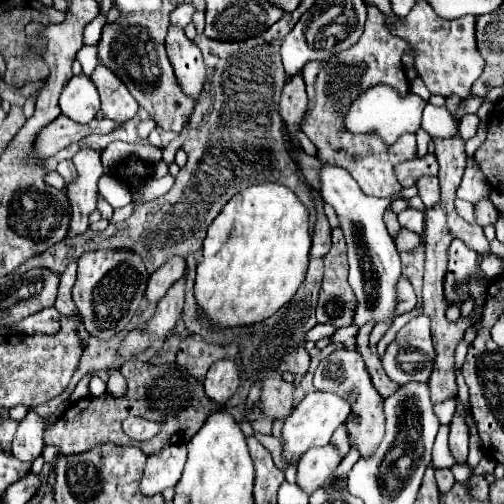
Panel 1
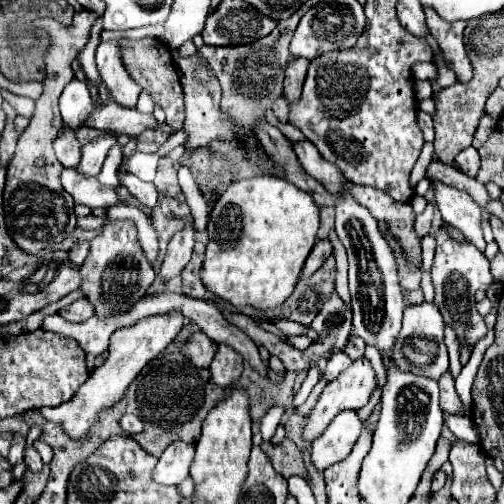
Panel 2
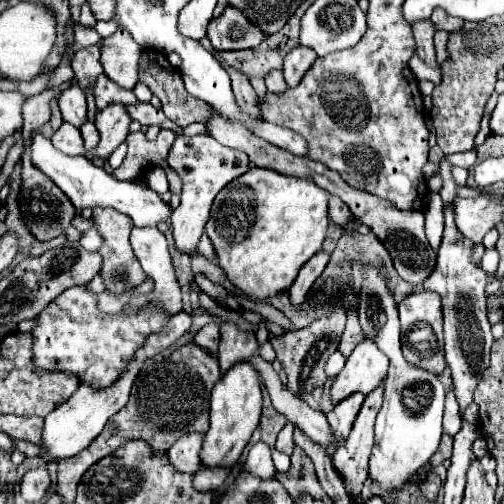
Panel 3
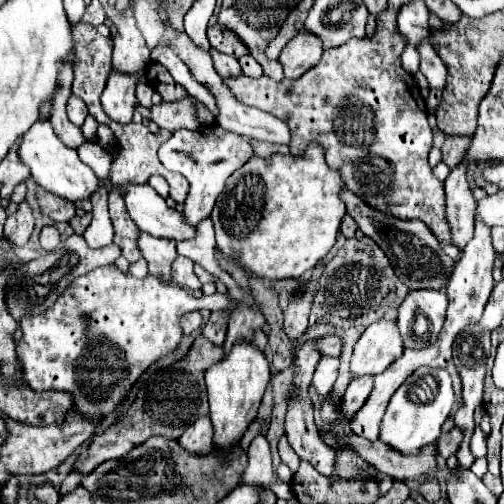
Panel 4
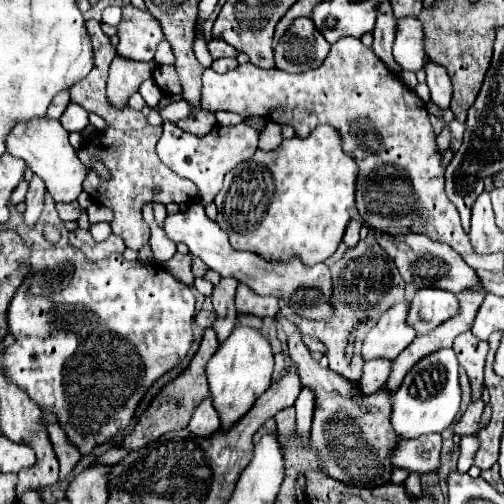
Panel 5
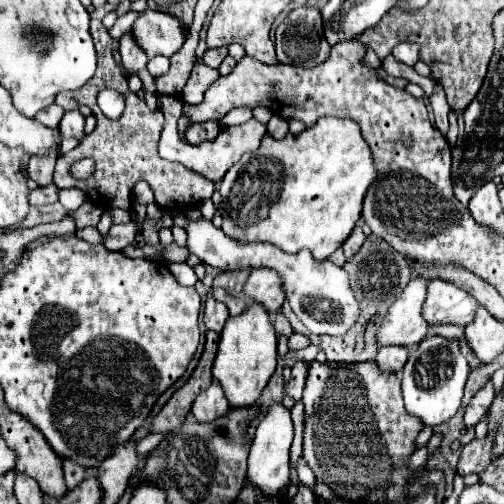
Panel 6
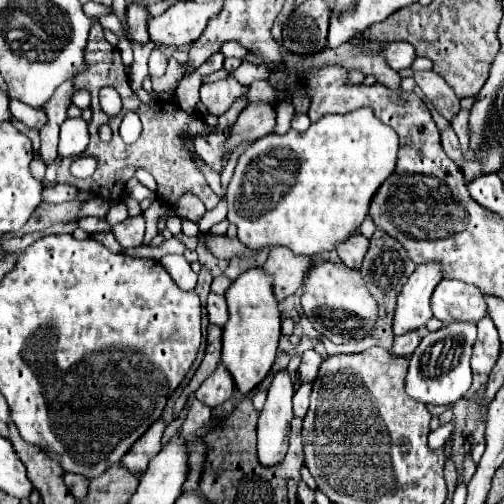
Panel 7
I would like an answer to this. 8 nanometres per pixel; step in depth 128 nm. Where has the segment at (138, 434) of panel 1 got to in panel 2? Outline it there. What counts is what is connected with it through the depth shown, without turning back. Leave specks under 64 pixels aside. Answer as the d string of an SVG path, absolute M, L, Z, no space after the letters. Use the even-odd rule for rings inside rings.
M124 414L120 420L120 426L124 428L126 434L140 434L144 430L142 420L138 416L132 416L132 414Z

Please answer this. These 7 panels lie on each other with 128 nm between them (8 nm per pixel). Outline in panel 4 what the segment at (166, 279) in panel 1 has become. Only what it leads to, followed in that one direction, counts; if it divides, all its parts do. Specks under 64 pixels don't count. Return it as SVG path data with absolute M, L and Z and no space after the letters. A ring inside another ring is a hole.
M216 124L204 126L200 130L174 132L174 136L158 150L158 158L164 164L164 168L182 174L190 184L188 198L184 200L184 210L182 210L186 224L196 228L204 218L210 216L216 204L216 198L222 192L228 176L240 166L244 166L252 156L254 156L252 146L244 136L216 128Z

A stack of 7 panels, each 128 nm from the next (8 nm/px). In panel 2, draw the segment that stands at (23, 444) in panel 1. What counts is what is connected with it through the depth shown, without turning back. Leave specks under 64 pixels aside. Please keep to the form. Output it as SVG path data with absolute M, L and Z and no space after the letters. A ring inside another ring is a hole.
M24 446L24 464L26 464L32 472L38 472L38 470L42 468L40 454L36 452L34 446Z

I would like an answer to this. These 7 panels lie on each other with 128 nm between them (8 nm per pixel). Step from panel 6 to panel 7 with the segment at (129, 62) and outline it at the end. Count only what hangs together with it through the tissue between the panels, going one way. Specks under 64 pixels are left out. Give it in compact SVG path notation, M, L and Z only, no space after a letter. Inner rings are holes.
M132 4L132 6L128 8L128 14L126 14L126 26L128 26L130 42L138 42L138 44L146 44L146 42L148 42L146 20L148 20L148 12L146 12L144 6Z

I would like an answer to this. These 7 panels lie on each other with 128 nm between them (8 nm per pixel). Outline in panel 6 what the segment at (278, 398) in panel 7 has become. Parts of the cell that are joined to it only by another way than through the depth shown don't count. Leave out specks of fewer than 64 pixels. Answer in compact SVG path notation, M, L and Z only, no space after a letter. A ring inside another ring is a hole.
M274 404L256 428L256 438L252 442L248 456L248 482L252 484L252 488L260 488L264 496L276 496L280 488L288 484L288 470L290 470L288 454L292 446L292 436L294 430L292 430L290 412L282 404Z

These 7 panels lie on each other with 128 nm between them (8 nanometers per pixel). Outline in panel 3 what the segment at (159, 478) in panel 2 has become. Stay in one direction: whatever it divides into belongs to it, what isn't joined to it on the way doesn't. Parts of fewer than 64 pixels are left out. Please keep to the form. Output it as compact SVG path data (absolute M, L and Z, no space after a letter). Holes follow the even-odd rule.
M188 434L188 436L182 436L176 444L172 444L172 448L166 452L168 454L168 460L170 464L178 470L178 472L196 472L202 468L202 462L200 462L200 448L202 448L202 440L204 436L202 434Z

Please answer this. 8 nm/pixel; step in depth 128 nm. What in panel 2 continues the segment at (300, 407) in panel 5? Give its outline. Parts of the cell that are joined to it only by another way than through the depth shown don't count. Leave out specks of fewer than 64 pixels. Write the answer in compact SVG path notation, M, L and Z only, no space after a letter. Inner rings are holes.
M336 352L336 354L332 354L330 360L328 360L328 364L326 364L326 370L324 370L322 378L328 380L328 382L336 380L336 376L338 376L344 368L348 368L348 364L352 364L352 360L350 360L344 352Z

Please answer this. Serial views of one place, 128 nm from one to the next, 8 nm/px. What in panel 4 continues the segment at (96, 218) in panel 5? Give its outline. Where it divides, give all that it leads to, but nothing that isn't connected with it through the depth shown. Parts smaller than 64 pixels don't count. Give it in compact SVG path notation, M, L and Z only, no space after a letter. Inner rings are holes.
M88 212L86 215L82 217L75 216L70 220L69 224L73 228L74 232L77 234L83 234L84 230L86 230L86 226L88 226L88 222L92 220L92 213Z

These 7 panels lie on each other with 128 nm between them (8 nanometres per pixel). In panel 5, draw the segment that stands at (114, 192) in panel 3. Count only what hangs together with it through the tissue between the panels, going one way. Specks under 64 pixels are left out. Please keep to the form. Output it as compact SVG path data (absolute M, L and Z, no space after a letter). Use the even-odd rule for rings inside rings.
M32 118L30 122L20 122L8 134L6 148L12 156L22 158L28 168L44 180L46 190L56 202L74 202L82 192L82 182L88 176L88 168L78 160L76 150L68 142L68 132L58 120L52 118ZM190 204L188 210L166 216L162 228L172 242L186 244L190 248L190 254L202 258L210 266L210 270L218 272L220 276L232 276L238 282L248 284L258 294L284 298L288 302L288 306L300 318L328 320L332 316L332 306L330 306L332 282L330 282L330 272L328 272L326 264L316 264L312 268L304 268L304 264L300 264L300 260L292 260L288 264L278 264L278 262L266 262L260 256L254 256L252 252L238 252L238 250L230 248L228 236L220 230L220 226L216 222L212 222L206 216L206 212L200 204Z

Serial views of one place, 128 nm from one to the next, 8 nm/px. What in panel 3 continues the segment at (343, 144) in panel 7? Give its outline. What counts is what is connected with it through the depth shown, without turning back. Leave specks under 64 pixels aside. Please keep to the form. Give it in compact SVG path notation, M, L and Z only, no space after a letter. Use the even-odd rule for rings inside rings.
M252 166L238 180L232 180L232 184L226 184L212 204L206 234L212 240L218 266L234 284L234 288L256 298L270 298L290 288L302 264L322 250L322 242L330 224L328 198L330 192L322 190L312 180L282 176L274 170L264 170L256 166Z

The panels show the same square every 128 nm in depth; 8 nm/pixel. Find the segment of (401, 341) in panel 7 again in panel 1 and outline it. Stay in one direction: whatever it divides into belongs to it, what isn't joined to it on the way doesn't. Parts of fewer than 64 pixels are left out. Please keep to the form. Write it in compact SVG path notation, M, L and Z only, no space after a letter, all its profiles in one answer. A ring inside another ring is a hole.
M332 444L322 448L310 448L298 462L298 474L296 474L298 488L302 488L310 496L314 490L322 488L328 482L330 474L336 470L338 464L340 456Z

